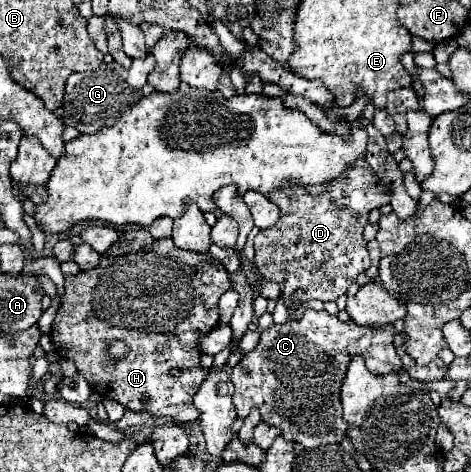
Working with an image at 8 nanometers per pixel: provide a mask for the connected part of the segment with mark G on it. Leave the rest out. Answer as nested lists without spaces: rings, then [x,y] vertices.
[[[148,52],[146,58],[134,58],[132,66],[128,69],[113,61],[110,64],[102,63],[92,72],[72,74],[66,82],[66,94],[62,100],[64,124],[74,126],[78,132],[98,132],[100,128],[114,124],[124,114],[124,110],[128,110],[142,98],[146,76],[152,70],[154,70],[154,58],[152,52]]]

